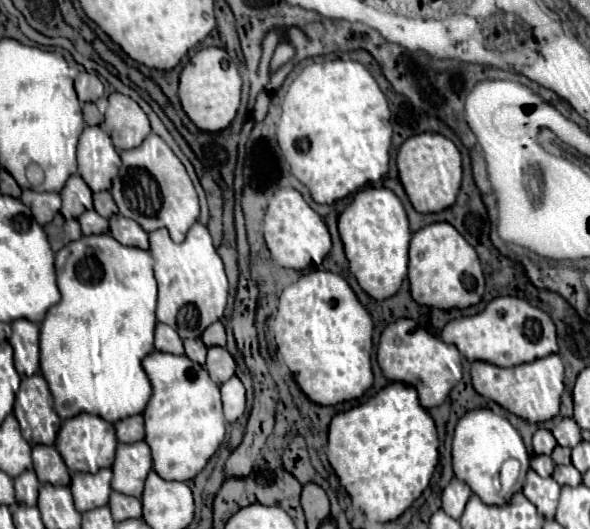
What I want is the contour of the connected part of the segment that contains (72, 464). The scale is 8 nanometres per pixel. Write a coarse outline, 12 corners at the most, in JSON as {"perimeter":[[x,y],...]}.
{"perimeter":[[66,419],[56,449],[70,471],[112,467],[114,425]]}

